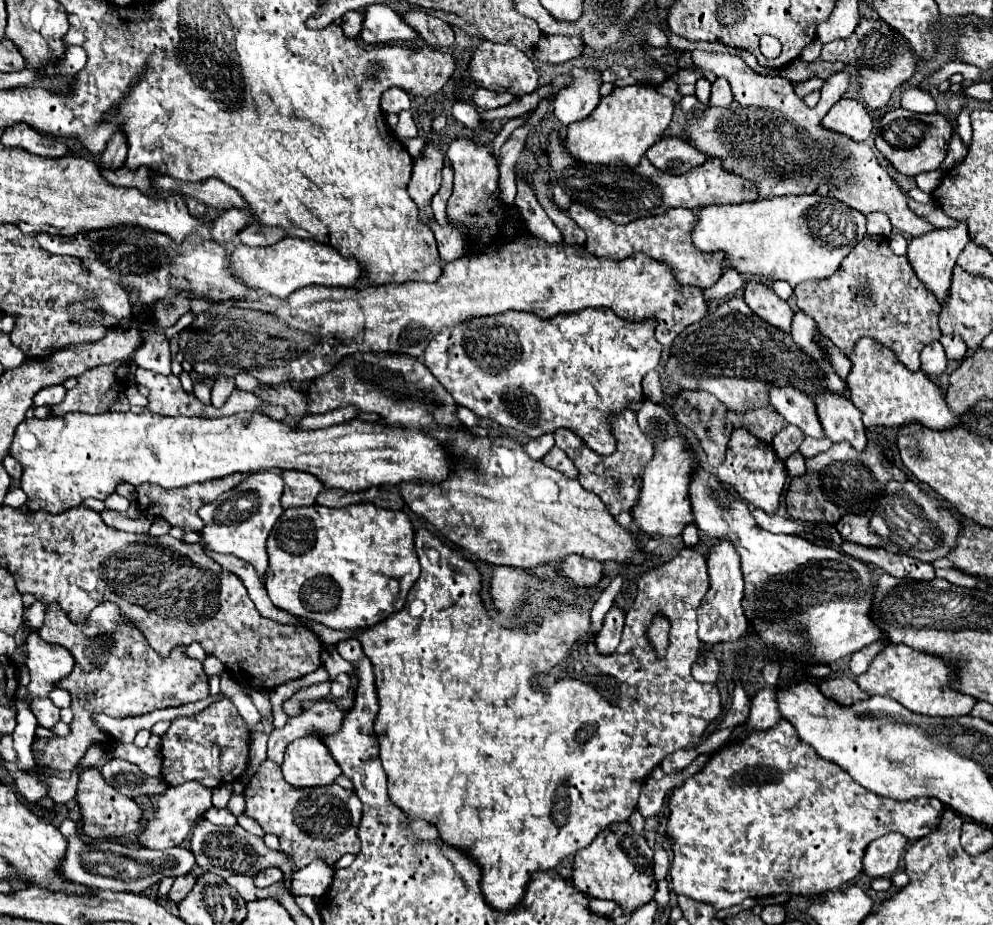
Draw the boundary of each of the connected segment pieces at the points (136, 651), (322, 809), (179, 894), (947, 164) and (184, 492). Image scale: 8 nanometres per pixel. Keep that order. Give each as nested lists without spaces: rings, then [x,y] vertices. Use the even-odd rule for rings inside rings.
[[[110,602],[96,606],[86,620],[86,626],[74,626],[68,622],[66,614],[62,614],[60,606],[50,606],[50,610],[46,610],[44,626],[40,628],[40,638],[62,644],[76,658],[74,672],[58,682],[58,688],[66,688],[70,694],[84,694],[80,704],[72,704],[74,720],[70,724],[70,736],[36,740],[36,748],[42,752],[40,762],[50,770],[74,770],[86,748],[102,738],[102,732],[96,730],[96,724],[90,720],[92,710],[112,718],[126,718],[148,714],[158,708],[198,702],[208,696],[208,678],[202,670],[202,662],[184,658],[184,648],[174,650],[170,658],[158,656],[136,626],[122,622],[118,608]]]
[[[266,760],[248,782],[242,796],[246,798],[244,814],[256,820],[266,834],[276,834],[280,838],[280,850],[290,854],[294,866],[306,866],[312,860],[334,864],[340,856],[348,852],[358,854],[360,850],[358,824],[362,804],[352,790],[344,790],[338,784],[294,788],[284,782],[280,766],[274,760]]]
[[[194,866],[192,868],[192,872],[190,874],[184,874],[184,876],[178,876],[176,878],[176,882],[172,884],[172,890],[170,890],[170,900],[174,900],[174,902],[180,902],[188,892],[190,892],[190,888],[192,888],[192,884],[194,884],[194,880],[196,880],[196,876],[198,874],[202,874],[202,870],[198,868],[198,866]]]
[[[954,134],[954,138],[952,138],[952,142],[950,142],[950,150],[948,150],[948,156],[946,156],[946,160],[942,162],[942,170],[950,170],[950,168],[954,168],[956,164],[960,164],[962,162],[962,158],[966,156],[966,148],[964,148],[964,144],[962,144],[962,140],[958,138],[958,134]]]
[[[230,474],[230,478],[214,478],[214,480],[184,486],[184,488],[174,488],[174,490],[166,490],[162,486],[156,486],[156,484],[142,484],[142,486],[136,488],[136,500],[138,500],[140,512],[144,516],[148,516],[148,518],[150,516],[152,518],[164,518],[172,526],[178,526],[184,532],[192,532],[192,530],[202,530],[204,528],[204,522],[198,516],[198,508],[208,504],[208,502],[214,502],[220,494],[236,488],[240,484],[240,480],[242,480],[242,474]]]

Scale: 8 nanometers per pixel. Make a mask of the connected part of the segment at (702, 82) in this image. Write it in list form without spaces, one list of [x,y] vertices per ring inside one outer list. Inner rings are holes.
[[[700,78],[700,80],[696,82],[696,98],[700,100],[700,104],[702,104],[704,108],[710,106],[710,88],[712,88],[712,82],[708,82],[706,78]]]

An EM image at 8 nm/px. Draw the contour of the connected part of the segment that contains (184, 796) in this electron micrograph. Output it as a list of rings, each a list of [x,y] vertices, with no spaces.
[[[190,780],[182,786],[170,786],[162,796],[160,796],[160,802],[158,802],[158,810],[154,814],[154,818],[146,824],[142,836],[140,836],[140,844],[144,848],[154,848],[154,850],[166,850],[170,846],[180,846],[188,832],[192,830],[192,826],[202,820],[202,814],[206,810],[210,810],[212,806],[212,788],[204,786],[202,782],[198,780]]]

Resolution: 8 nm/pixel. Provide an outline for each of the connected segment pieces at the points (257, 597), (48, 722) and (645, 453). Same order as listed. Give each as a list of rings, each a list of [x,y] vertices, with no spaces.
[[[206,550],[206,554],[208,554],[214,562],[218,562],[218,564],[220,564],[220,566],[224,566],[226,570],[230,570],[230,572],[234,572],[236,576],[240,576],[240,578],[242,578],[244,586],[248,588],[248,594],[250,594],[252,602],[258,606],[258,610],[260,610],[266,618],[276,620],[276,622],[282,622],[282,624],[300,624],[294,616],[290,616],[288,612],[278,610],[278,608],[270,602],[270,598],[268,598],[266,590],[264,590],[262,580],[258,578],[256,570],[254,570],[248,562],[242,562],[240,558],[234,558],[232,554],[224,554],[224,556],[222,556],[222,554],[210,552],[210,550]]]
[[[38,698],[38,702],[34,702],[34,716],[44,728],[52,728],[56,722],[60,722],[60,710],[52,704],[50,698]]]
[[[620,410],[612,416],[608,416],[608,422],[612,426],[612,434],[618,442],[616,452],[608,454],[608,456],[600,456],[594,450],[590,450],[584,440],[578,434],[572,434],[570,430],[562,428],[556,430],[556,446],[562,448],[566,454],[570,454],[570,458],[574,460],[576,468],[578,468],[578,480],[582,484],[582,488],[598,494],[606,508],[610,510],[612,516],[618,516],[620,512],[628,512],[630,506],[634,506],[634,502],[638,502],[638,486],[640,486],[640,472],[646,468],[646,464],[654,458],[654,446],[650,442],[650,438],[646,438],[642,434],[642,430],[638,430],[638,422],[636,422],[636,414],[632,410]]]

